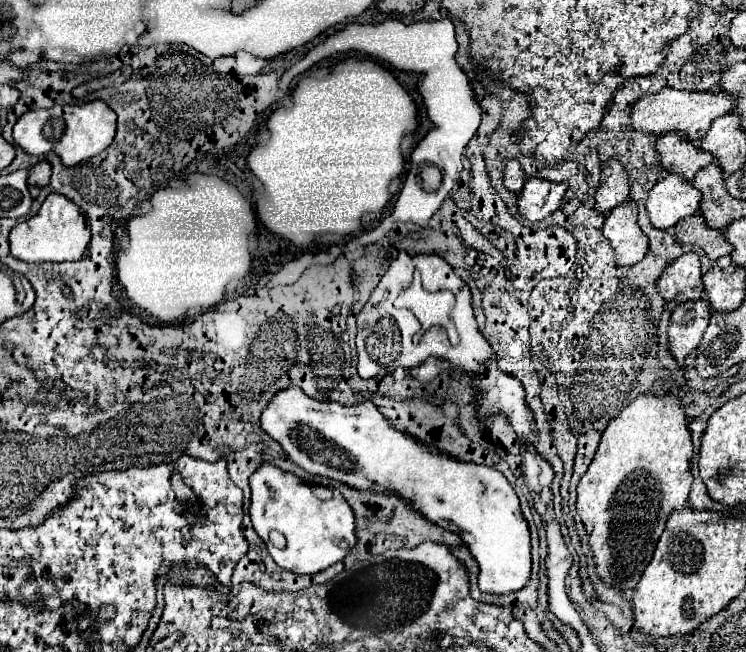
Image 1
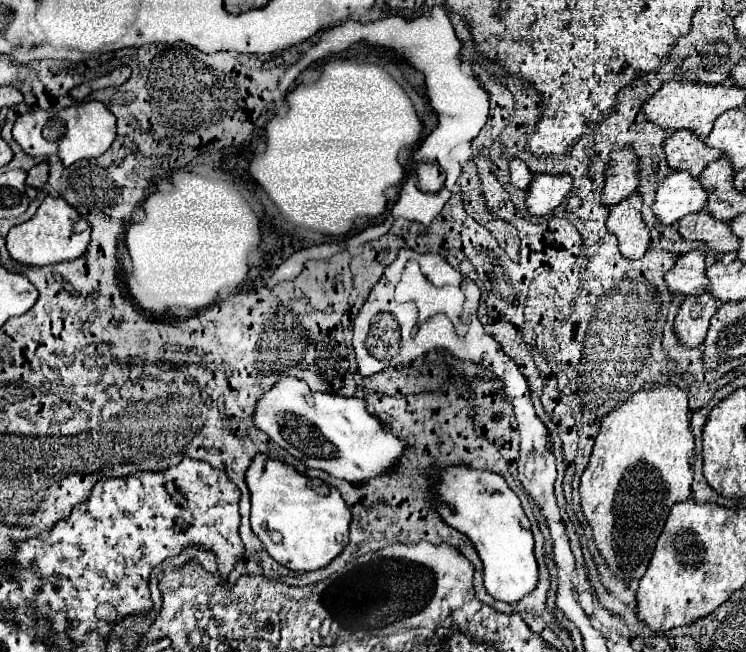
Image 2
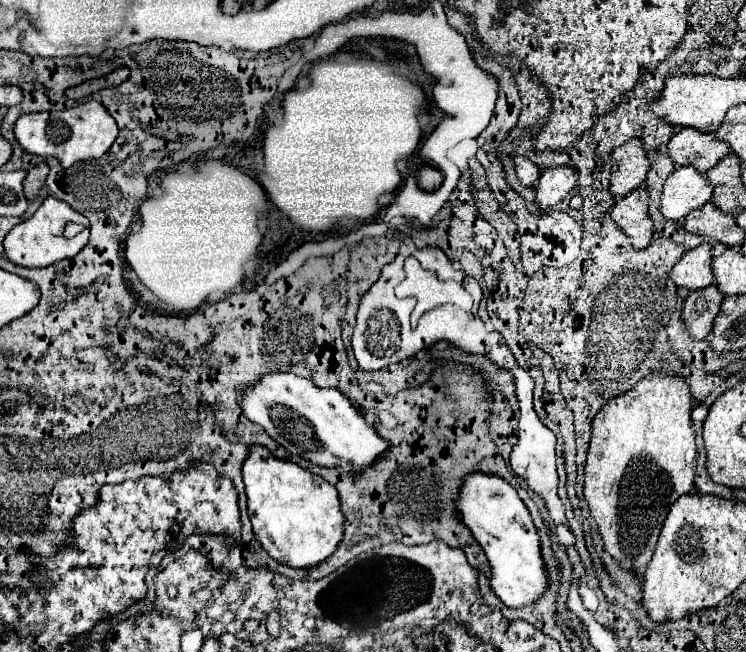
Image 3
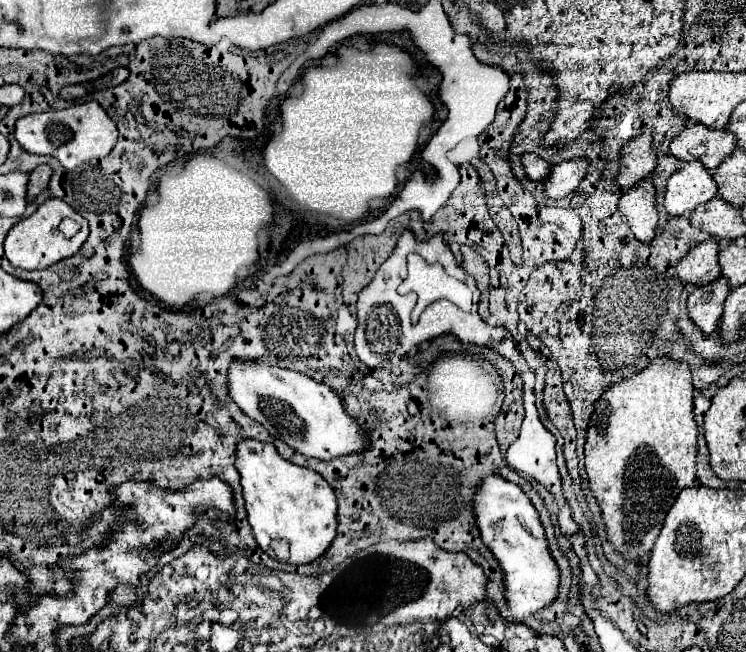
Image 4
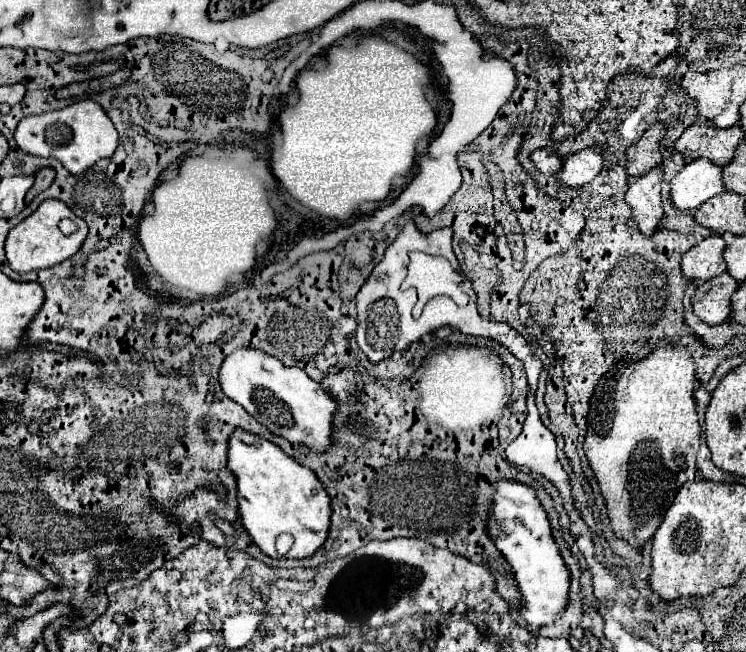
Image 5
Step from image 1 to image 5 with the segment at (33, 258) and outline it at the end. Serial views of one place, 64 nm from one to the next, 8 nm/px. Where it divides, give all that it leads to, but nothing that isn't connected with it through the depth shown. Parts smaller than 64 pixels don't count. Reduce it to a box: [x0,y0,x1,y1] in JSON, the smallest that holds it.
[6,200,88,272]

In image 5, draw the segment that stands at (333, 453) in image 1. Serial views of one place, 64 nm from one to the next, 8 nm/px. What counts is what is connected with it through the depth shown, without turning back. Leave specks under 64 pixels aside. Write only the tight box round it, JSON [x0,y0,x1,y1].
[220,348,570,626]

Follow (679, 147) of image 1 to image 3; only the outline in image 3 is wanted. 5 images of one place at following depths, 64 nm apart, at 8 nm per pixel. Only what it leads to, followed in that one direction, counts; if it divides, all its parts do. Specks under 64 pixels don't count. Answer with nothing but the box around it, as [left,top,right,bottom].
[668,128,730,172]

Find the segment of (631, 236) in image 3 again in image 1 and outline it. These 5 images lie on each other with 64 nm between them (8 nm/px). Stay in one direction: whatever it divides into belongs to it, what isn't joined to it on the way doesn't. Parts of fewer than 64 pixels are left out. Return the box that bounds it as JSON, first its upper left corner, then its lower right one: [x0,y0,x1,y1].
[602,200,648,266]

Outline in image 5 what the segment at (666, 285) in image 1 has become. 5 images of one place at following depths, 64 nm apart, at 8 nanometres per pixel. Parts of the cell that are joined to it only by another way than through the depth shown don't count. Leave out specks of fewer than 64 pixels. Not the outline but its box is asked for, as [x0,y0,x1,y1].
[682,234,726,280]

